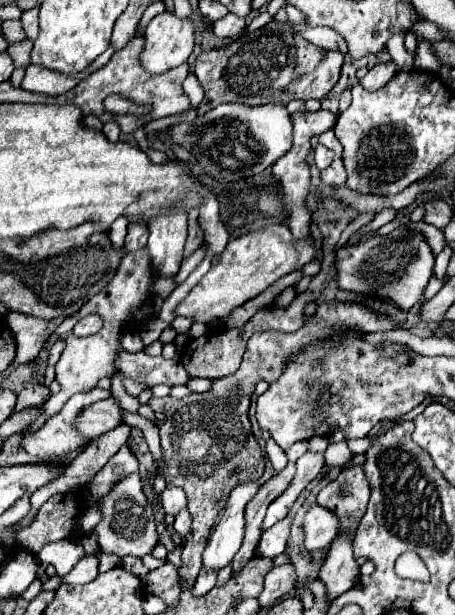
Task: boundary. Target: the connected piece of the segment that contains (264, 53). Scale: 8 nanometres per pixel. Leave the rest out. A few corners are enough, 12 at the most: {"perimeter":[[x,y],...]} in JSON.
{"perimeter":[[272,20],[196,58],[198,116],[224,102],[322,100],[344,54],[296,74]]}

